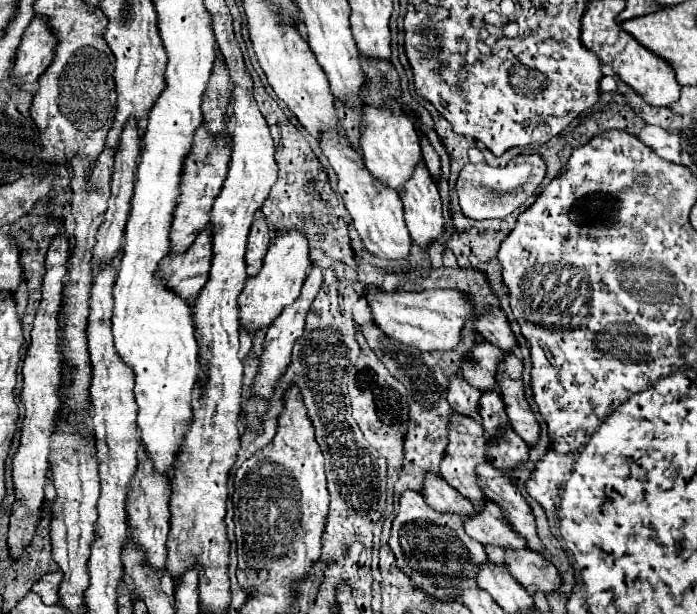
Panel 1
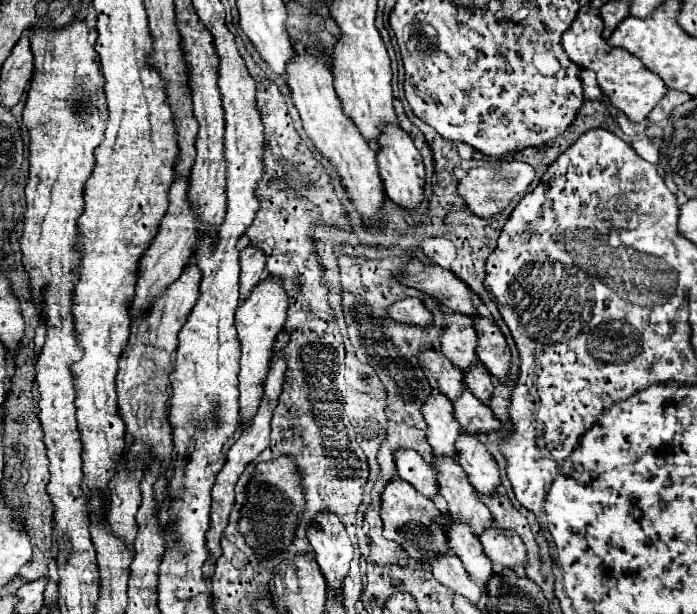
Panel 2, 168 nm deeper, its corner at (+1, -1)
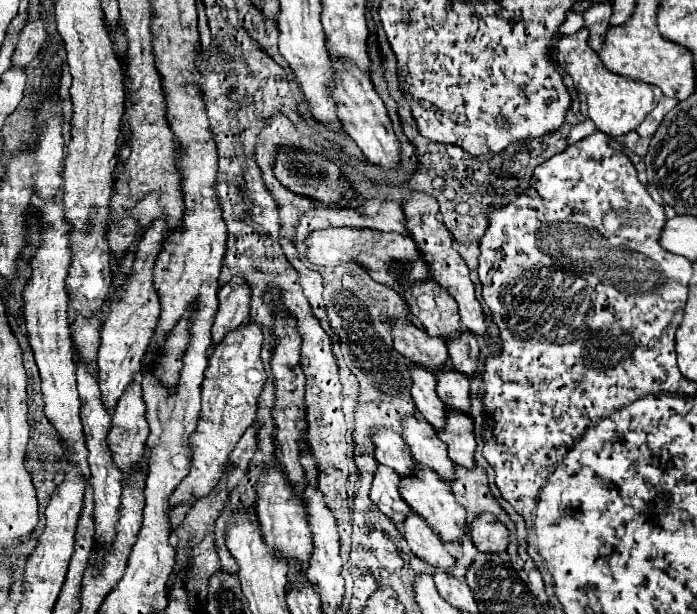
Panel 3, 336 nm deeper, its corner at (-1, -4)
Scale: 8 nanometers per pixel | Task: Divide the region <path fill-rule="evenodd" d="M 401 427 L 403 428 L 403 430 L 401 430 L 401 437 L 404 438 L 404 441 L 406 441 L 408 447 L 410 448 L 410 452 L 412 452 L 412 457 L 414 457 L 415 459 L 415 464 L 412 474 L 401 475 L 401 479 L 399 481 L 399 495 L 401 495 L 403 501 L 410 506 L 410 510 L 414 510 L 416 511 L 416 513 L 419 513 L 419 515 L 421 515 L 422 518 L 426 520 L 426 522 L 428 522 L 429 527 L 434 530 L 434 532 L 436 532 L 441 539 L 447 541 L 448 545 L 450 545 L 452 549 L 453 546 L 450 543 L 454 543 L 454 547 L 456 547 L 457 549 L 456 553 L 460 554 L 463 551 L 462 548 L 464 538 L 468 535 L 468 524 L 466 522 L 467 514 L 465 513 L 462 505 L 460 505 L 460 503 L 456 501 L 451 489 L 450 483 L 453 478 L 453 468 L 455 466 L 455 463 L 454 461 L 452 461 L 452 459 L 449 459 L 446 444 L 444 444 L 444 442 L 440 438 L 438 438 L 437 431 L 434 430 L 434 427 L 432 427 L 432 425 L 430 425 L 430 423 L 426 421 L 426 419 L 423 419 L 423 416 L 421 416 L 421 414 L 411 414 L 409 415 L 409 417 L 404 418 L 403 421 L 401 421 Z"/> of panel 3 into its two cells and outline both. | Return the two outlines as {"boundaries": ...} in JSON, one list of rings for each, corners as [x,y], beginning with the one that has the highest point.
{"boundaries":[[[[419,413],[404,418],[401,427],[401,437],[410,448],[415,462],[430,467],[451,483],[455,463],[449,459],[446,444],[438,438],[434,427]]],[[[415,462],[412,474],[401,475],[399,481],[399,495],[401,495],[403,501],[410,506],[410,510],[419,513],[419,515],[428,522],[429,527],[434,530],[441,539],[447,541],[452,549],[453,546],[450,543],[454,543],[454,547],[457,549],[456,553],[460,554],[463,551],[464,538],[468,535],[467,514],[462,505],[460,505],[453,496],[451,484],[446,482],[440,474],[426,465]]]]}

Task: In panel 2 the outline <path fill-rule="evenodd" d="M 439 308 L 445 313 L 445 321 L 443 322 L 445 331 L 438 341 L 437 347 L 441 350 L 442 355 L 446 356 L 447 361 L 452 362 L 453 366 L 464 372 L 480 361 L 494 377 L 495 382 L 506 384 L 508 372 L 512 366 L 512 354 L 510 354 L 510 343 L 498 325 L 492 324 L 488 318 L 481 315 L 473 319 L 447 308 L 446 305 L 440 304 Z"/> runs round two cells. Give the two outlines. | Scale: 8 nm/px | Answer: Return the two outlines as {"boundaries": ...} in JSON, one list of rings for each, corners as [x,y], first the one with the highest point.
{"boundaries":[[[[439,305],[445,313],[444,332],[437,343],[442,355],[456,368],[466,371],[479,362],[477,355],[478,333],[470,316],[459,314],[446,305]]],[[[478,315],[473,321],[474,329],[478,333],[477,355],[479,361],[494,377],[495,382],[506,384],[508,372],[512,366],[510,343],[498,325],[492,324],[488,318]]]]}

